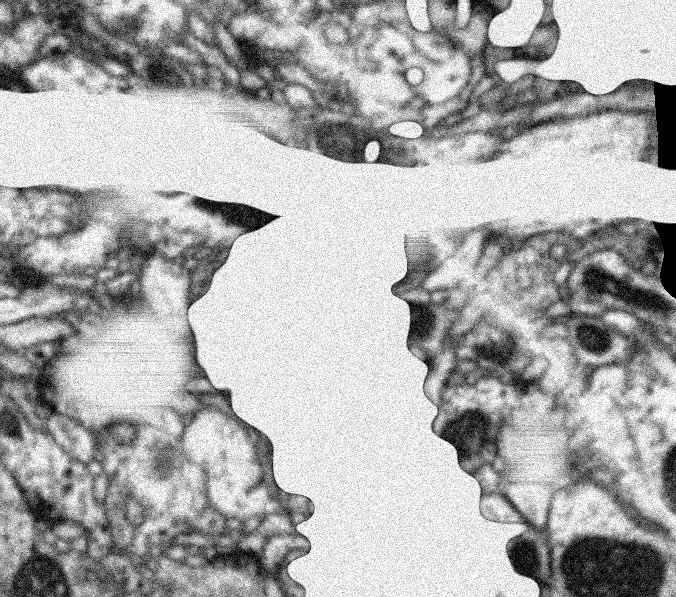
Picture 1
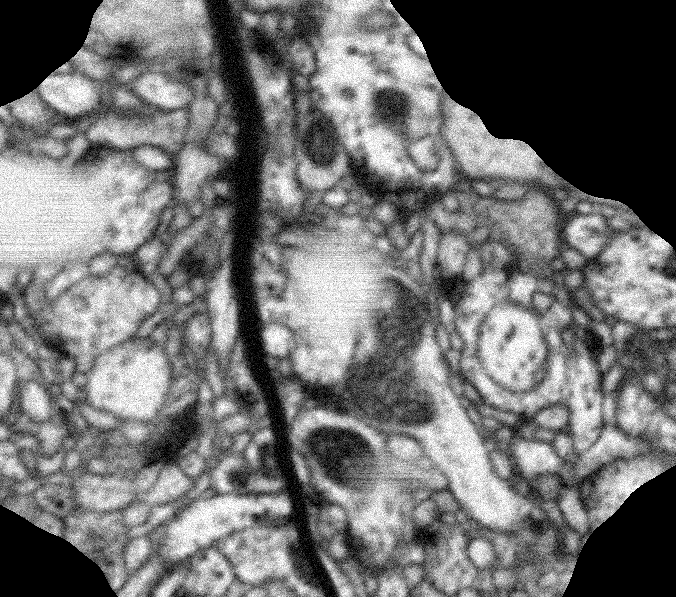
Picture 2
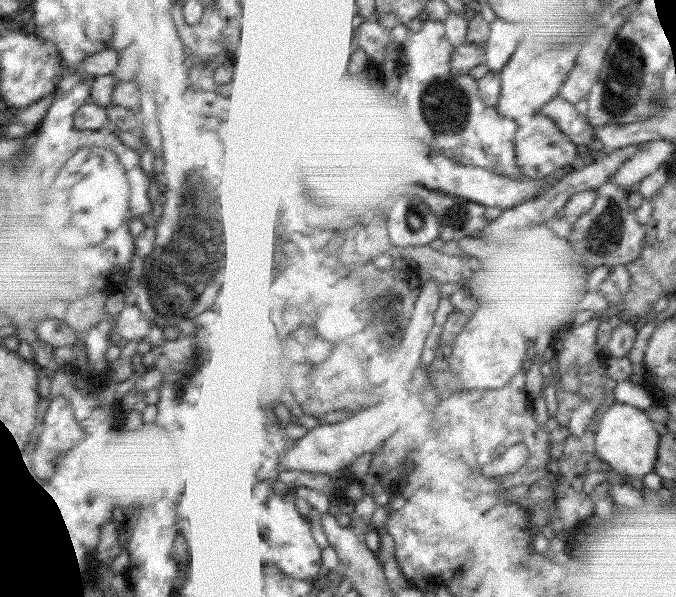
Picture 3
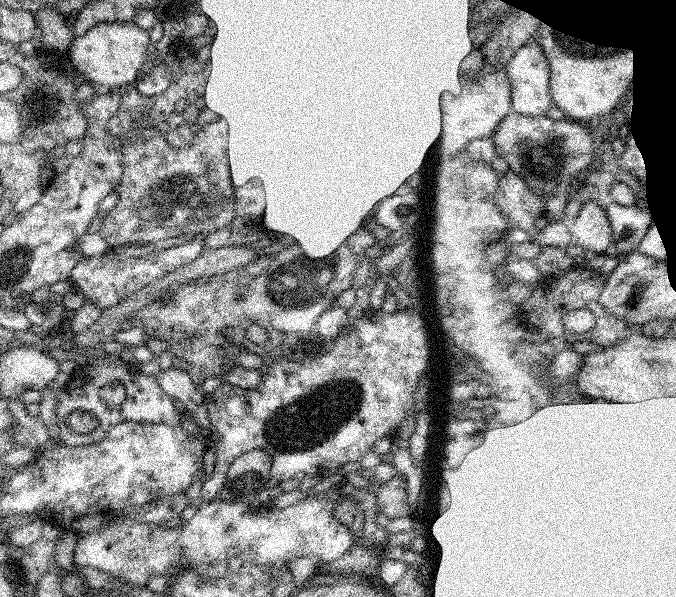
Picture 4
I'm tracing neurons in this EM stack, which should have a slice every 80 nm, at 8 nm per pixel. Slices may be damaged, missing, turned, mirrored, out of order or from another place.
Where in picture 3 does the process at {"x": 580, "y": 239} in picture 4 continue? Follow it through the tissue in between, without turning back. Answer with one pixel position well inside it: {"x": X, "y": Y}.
{"x": 405, "y": 4}

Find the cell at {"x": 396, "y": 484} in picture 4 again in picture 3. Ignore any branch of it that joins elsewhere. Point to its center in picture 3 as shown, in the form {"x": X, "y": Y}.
{"x": 83, "y": 315}

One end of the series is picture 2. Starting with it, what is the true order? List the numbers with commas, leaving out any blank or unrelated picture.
2, 3, 1, 4

